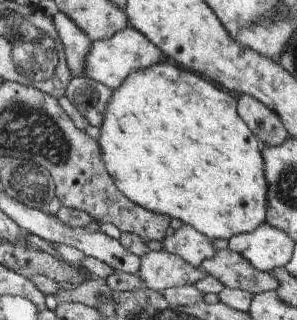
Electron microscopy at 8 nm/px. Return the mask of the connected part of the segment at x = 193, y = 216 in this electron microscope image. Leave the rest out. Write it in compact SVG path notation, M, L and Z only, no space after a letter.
M172 61L153 63L143 70L131 71L120 87L113 90L109 104L107 105L104 119L100 124L100 137L103 159L110 175L117 184L117 188L135 204L150 211L167 214L171 218L180 219L184 224L190 224L201 234L215 239L230 239L238 234L250 233L266 219L268 186L264 177L264 158L261 152L260 139L246 125L246 122L237 112L237 101L224 89L216 87L214 83L206 81L194 72L179 69L172 65Z

